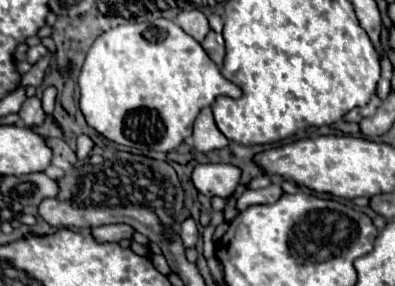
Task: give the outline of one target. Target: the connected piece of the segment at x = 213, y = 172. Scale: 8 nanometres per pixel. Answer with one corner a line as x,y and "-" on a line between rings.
199,164
191,178
201,194
229,198
239,184
241,168
231,164

